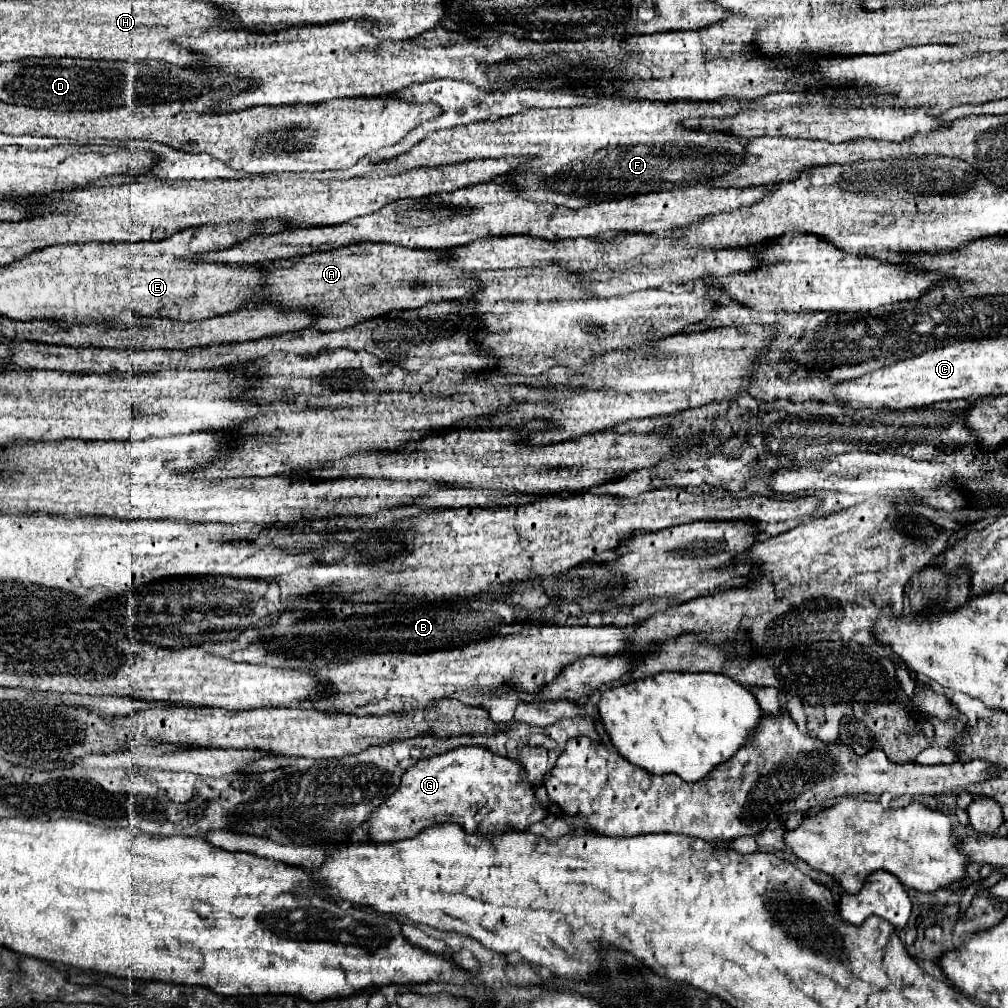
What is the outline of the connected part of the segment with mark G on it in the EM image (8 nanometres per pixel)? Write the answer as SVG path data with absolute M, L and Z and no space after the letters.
M472 745L456 747L444 755L434 755L432 759L412 765L404 773L400 789L368 819L368 835L382 843L398 841L416 837L424 827L438 823L458 823L466 833L480 831L484 835L496 835L510 827L524 831L532 823L542 821L546 813L548 805L536 799L534 787L520 761Z

